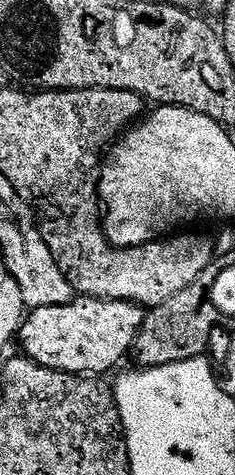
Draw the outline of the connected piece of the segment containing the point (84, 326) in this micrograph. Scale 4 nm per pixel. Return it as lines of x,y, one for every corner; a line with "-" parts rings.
82,296
76,297
74,301
66,306
50,306
49,308
37,308
31,310
23,319
23,324
19,328
17,335
18,345
23,345
22,353
26,357
31,358
37,364
41,364
45,368
50,370
60,370
66,374
86,374
88,376
103,376
106,370
111,370
123,357
132,353
135,337
138,336
140,328
142,328
142,322
144,319
145,310
144,307
137,306
133,302
114,302
113,300
105,300
104,298
85,298

